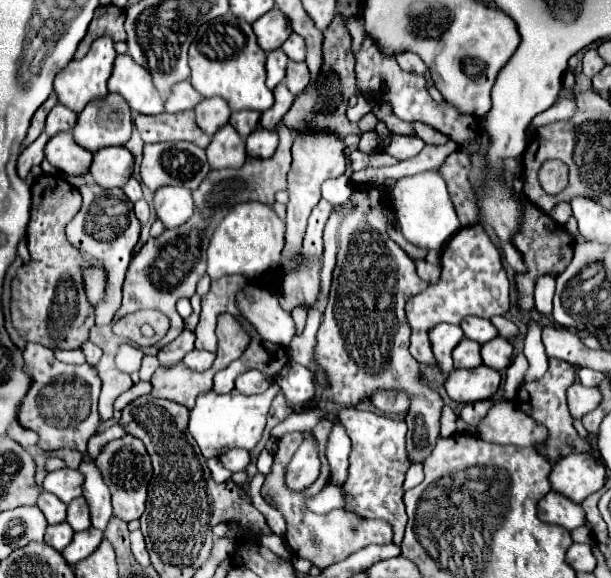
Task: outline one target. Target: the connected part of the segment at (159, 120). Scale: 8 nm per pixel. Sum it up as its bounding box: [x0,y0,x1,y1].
[134,112,210,148]

